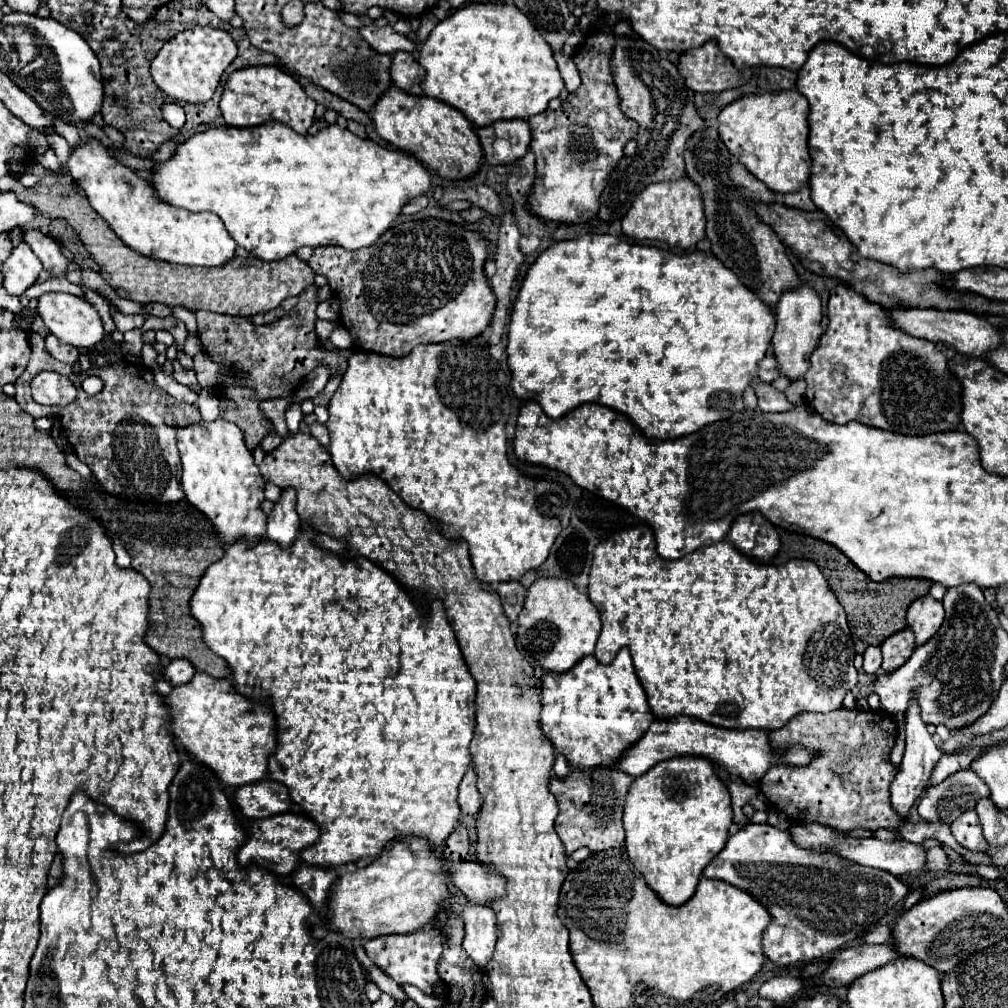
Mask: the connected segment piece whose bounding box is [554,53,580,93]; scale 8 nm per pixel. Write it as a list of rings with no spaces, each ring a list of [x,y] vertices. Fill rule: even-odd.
[[[558,53],[554,55],[556,57],[556,63],[558,63],[558,69],[560,69],[560,75],[564,79],[564,85],[566,89],[572,93],[580,87],[580,75],[578,75],[578,69],[574,65],[574,61],[570,57],[566,57],[564,53]]]

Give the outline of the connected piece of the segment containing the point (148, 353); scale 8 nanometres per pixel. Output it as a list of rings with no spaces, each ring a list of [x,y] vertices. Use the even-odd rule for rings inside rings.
[[[144,345],[142,347],[142,361],[145,366],[152,369],[154,373],[159,373],[163,371],[161,366],[156,364],[156,357],[158,357],[158,353],[154,350],[154,347],[150,347],[150,345]]]

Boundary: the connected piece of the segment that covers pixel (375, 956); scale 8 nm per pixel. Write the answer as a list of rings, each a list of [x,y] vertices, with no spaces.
[[[430,925],[424,927],[422,931],[406,933],[406,935],[386,935],[386,937],[372,937],[370,941],[364,943],[364,949],[368,951],[368,957],[388,975],[392,977],[398,985],[414,985],[426,995],[434,995],[436,987],[444,987],[444,981],[438,975],[438,959],[442,955],[444,943],[446,943],[446,933],[442,929]]]

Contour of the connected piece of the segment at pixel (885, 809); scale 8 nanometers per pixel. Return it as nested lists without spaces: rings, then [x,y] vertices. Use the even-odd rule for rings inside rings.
[[[838,709],[834,713],[804,713],[802,717],[794,717],[788,725],[782,729],[768,733],[772,749],[788,749],[794,745],[802,745],[806,749],[816,749],[816,759],[810,761],[810,765],[804,767],[788,767],[778,761],[772,765],[764,777],[760,779],[760,791],[764,797],[784,811],[790,819],[798,819],[806,813],[812,813],[812,823],[830,825],[838,831],[852,831],[852,829],[870,829],[876,831],[880,827],[884,829],[898,829],[904,821],[904,817],[898,817],[894,813],[894,807],[890,805],[890,783],[894,781],[898,767],[890,761],[890,751],[896,743],[896,721],[886,711],[848,711]]]

